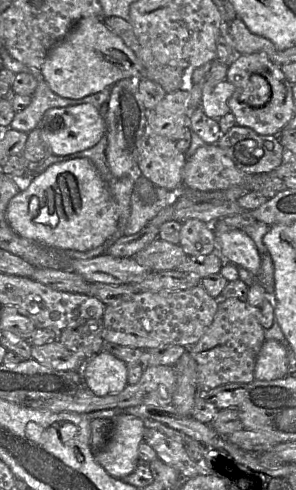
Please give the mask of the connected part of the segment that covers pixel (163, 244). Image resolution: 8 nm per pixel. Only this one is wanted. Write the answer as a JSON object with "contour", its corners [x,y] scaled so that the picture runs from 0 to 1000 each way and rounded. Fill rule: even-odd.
{"contour":[[[541,486],[453,520],[453,529],[503,553],[591,551],[632,518],[608,498],[581,498]]]}

